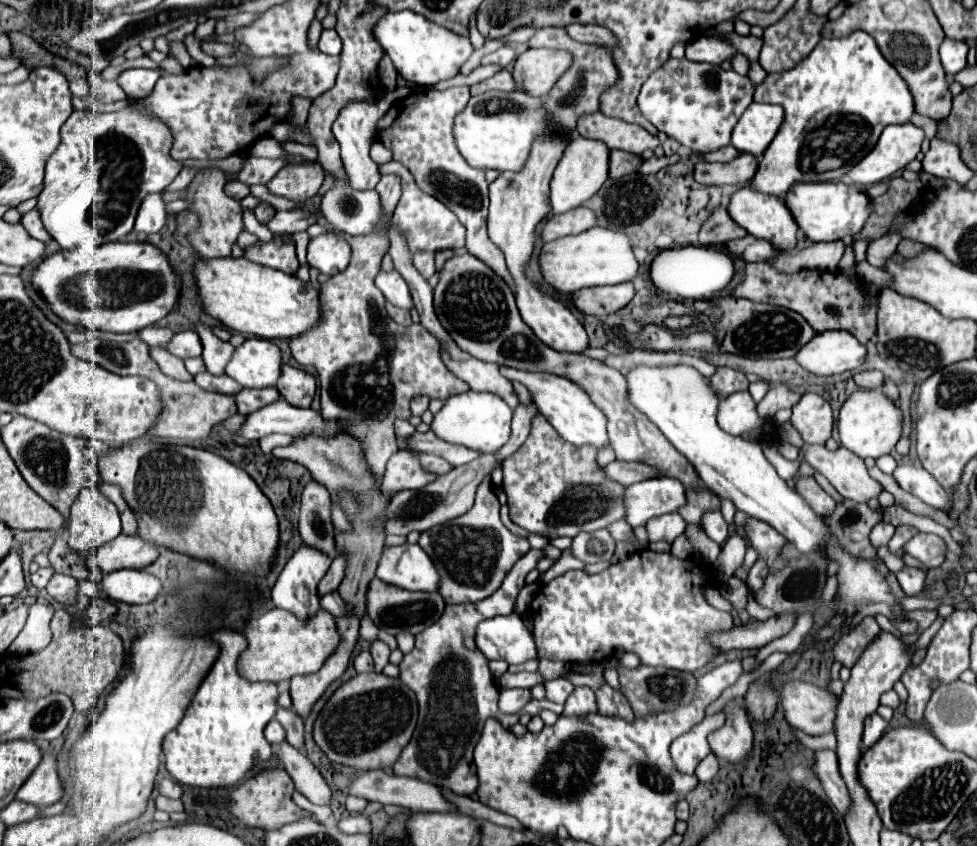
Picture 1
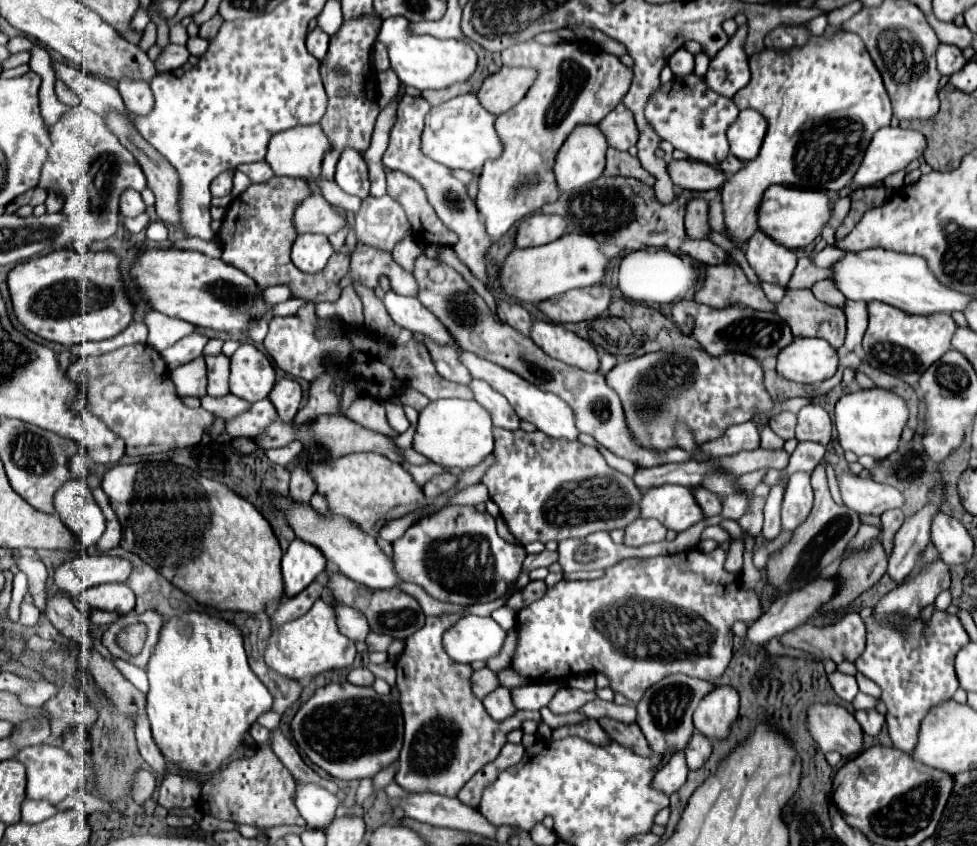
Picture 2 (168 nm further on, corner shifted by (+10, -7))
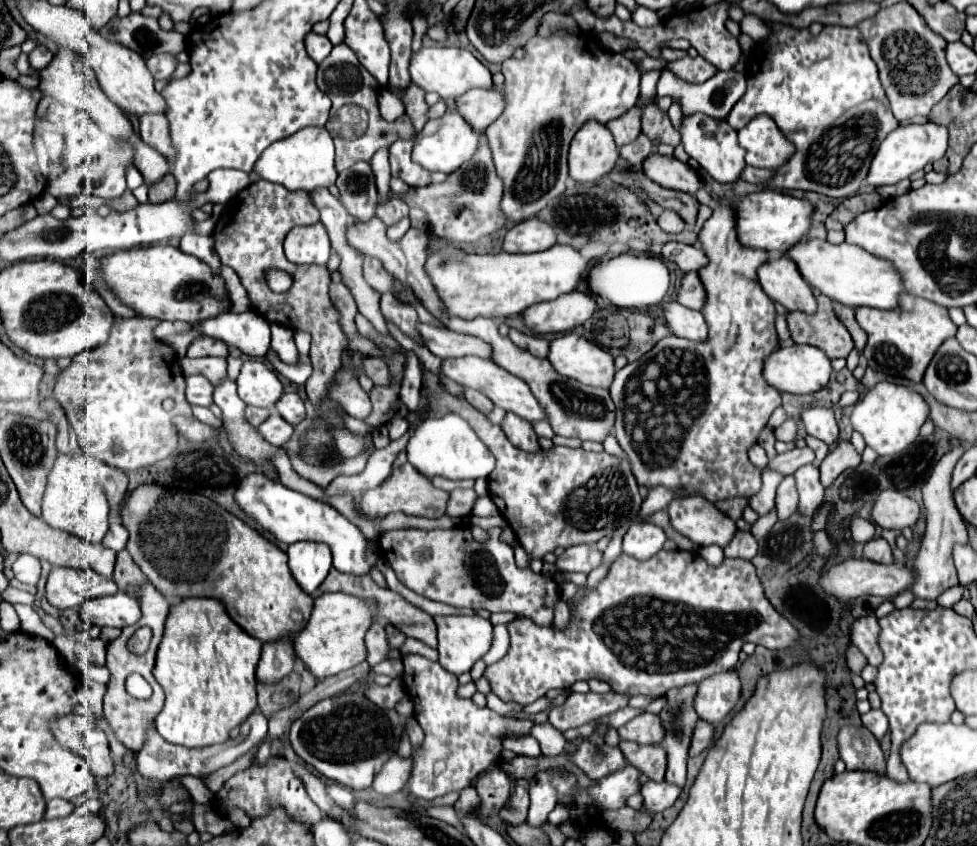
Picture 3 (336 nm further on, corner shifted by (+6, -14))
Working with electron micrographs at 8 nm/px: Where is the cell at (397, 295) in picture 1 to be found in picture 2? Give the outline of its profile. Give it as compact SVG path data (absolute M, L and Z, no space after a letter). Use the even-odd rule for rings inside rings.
M388 291L384 297L384 305L390 317L400 327L410 329L412 333L420 333L440 345L454 345L448 329L416 297L402 297L394 291Z

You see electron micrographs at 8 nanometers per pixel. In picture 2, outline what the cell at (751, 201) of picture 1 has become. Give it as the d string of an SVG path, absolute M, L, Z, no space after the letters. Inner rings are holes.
M756 231L752 239L746 243L744 253L760 281L778 283L786 289L798 259L792 249L778 245L772 239L768 239L768 235L764 235L762 231Z

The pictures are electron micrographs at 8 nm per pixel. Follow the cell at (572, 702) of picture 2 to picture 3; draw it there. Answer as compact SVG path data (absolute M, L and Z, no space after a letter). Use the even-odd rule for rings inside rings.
M616 692L570 694L562 706L550 710L550 724L558 730L576 728L624 708L626 702L628 702L628 696L616 694Z

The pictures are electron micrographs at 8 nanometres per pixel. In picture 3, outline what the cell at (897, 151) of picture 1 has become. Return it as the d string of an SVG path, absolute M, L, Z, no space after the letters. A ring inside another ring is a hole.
M932 122L926 124L908 124L908 126L898 126L894 132L890 132L884 142L880 144L872 164L870 172L866 176L866 182L870 186L884 186L884 184L896 184L910 174L922 170L926 164L940 160L948 148L948 130L944 126L936 126Z

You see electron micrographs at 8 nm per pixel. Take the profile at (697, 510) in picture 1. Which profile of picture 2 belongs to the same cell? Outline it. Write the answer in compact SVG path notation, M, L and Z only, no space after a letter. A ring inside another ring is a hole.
M698 487L698 489L694 491L694 497L696 497L696 501L698 501L698 505L702 507L702 511L704 511L706 517L712 517L712 515L718 515L718 513L720 513L720 509L722 509L722 499L720 499L716 493L706 491L704 487Z

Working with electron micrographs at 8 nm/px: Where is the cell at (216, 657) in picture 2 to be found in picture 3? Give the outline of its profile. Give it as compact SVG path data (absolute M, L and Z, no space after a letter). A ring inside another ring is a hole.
M184 598L168 614L164 638L156 654L153 675L164 688L166 702L156 716L158 734L178 746L186 748L206 748L214 744L224 744L232 728L240 726L256 708L256 664L260 660L262 642L246 634L224 610L224 606L214 598Z

